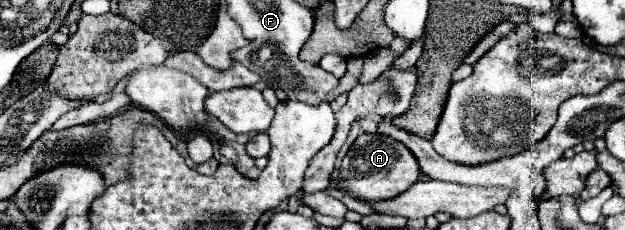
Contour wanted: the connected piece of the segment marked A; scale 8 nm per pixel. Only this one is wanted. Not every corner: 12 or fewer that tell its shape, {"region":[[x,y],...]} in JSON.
{"region":[[362,133],[338,181],[358,199],[382,201],[420,179],[400,141]]}

